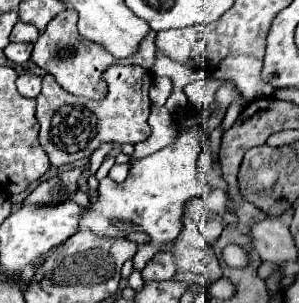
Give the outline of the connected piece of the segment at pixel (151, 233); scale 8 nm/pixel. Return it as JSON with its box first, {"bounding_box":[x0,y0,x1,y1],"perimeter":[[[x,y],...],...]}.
{"bounding_box":[78,81,240,271],"perimeter":[[[224,81],[216,91],[216,109],[202,125],[182,129],[178,133],[176,143],[172,143],[170,147],[164,147],[162,151],[156,151],[148,157],[134,159],[134,167],[130,169],[130,175],[126,177],[126,181],[116,183],[110,177],[100,180],[98,199],[90,203],[90,209],[86,209],[86,213],[80,217],[78,231],[88,229],[94,235],[126,239],[126,229],[118,227],[116,221],[130,223],[136,231],[148,235],[148,243],[138,243],[138,251],[132,259],[136,263],[136,269],[142,271],[146,261],[150,261],[154,253],[158,253],[158,249],[162,249],[164,245],[168,245],[178,237],[184,203],[190,197],[206,195],[210,191],[206,181],[200,179],[196,173],[196,157],[202,149],[204,139],[222,123],[222,117],[226,115],[228,107],[238,99],[240,99],[240,91],[234,85],[234,81]]]}

